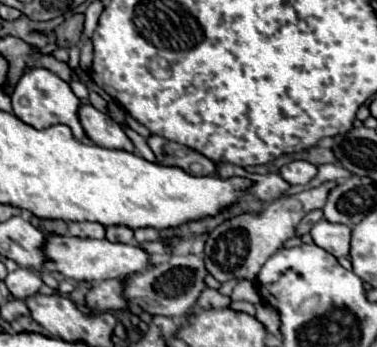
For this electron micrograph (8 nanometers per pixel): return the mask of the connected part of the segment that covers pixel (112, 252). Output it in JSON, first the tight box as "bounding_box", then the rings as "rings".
{"bounding_box":[44,235,152,281],"rings":[[[50,235],[48,243],[44,245],[44,253],[48,255],[46,269],[56,271],[64,277],[76,281],[104,281],[116,279],[130,273],[140,273],[152,265],[152,257],[140,245],[124,245],[124,243],[110,243],[106,239],[80,239],[70,235]]]}

